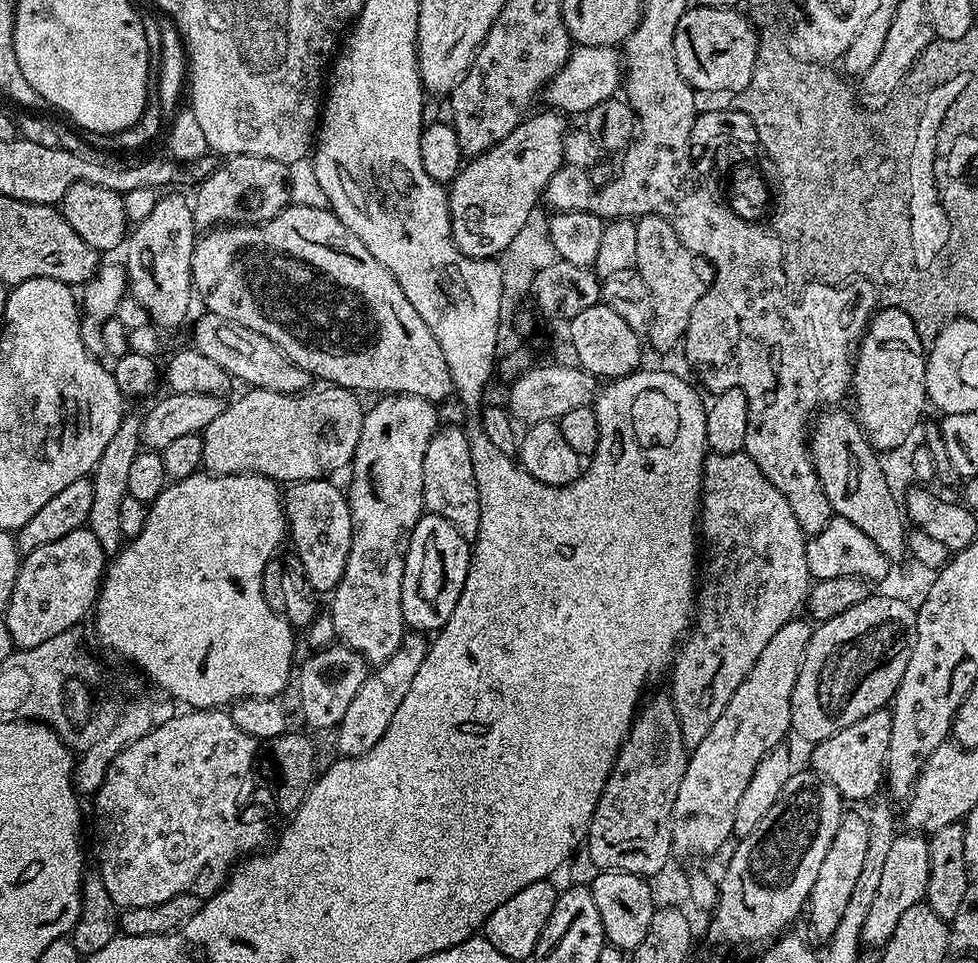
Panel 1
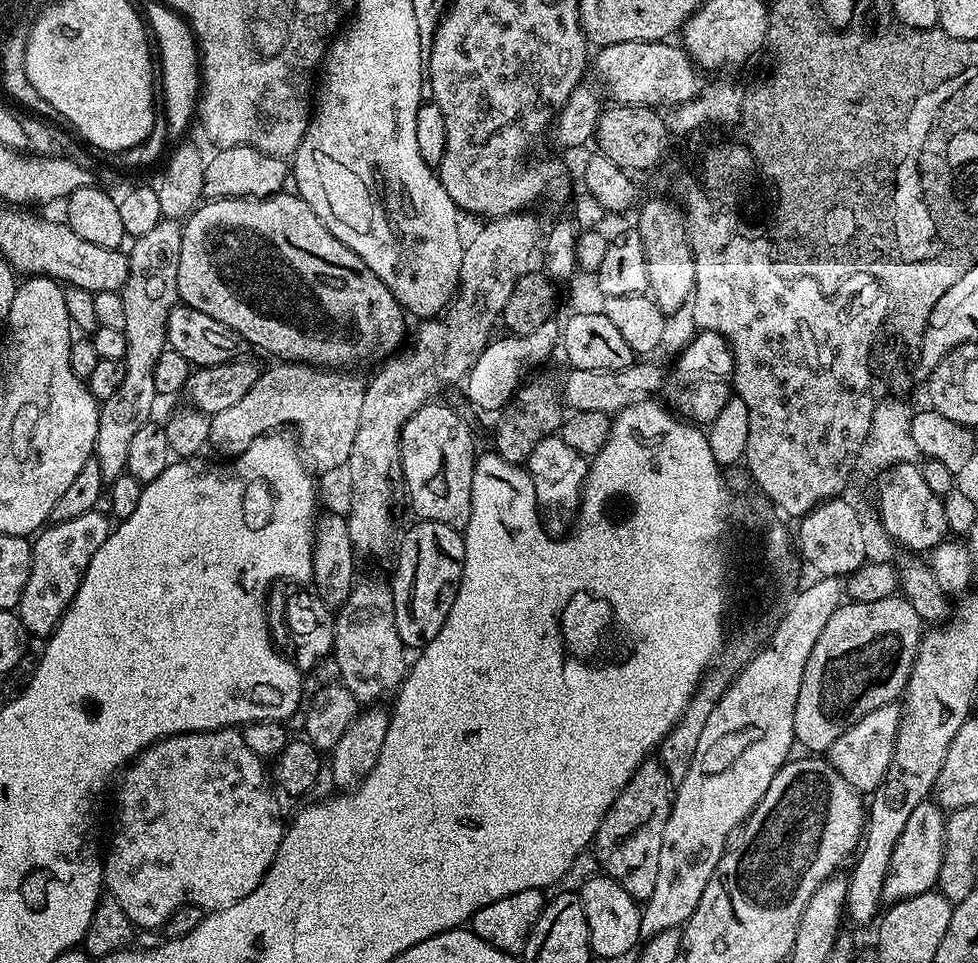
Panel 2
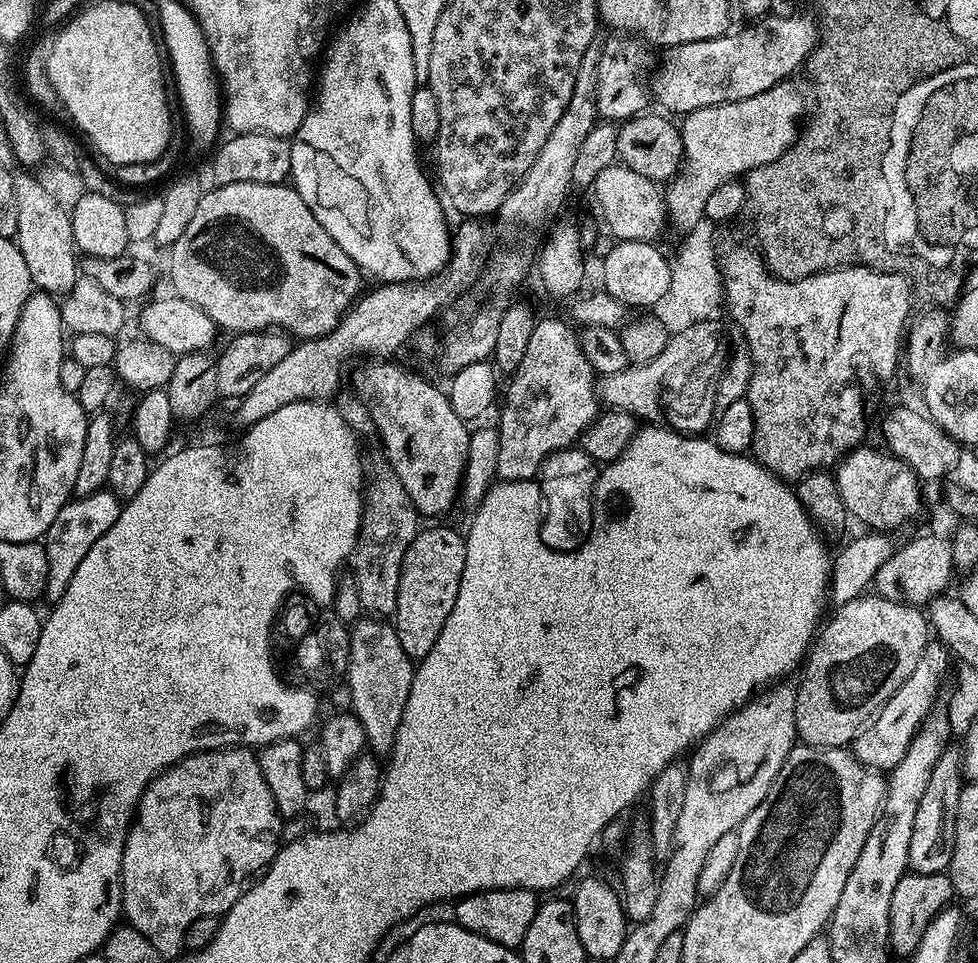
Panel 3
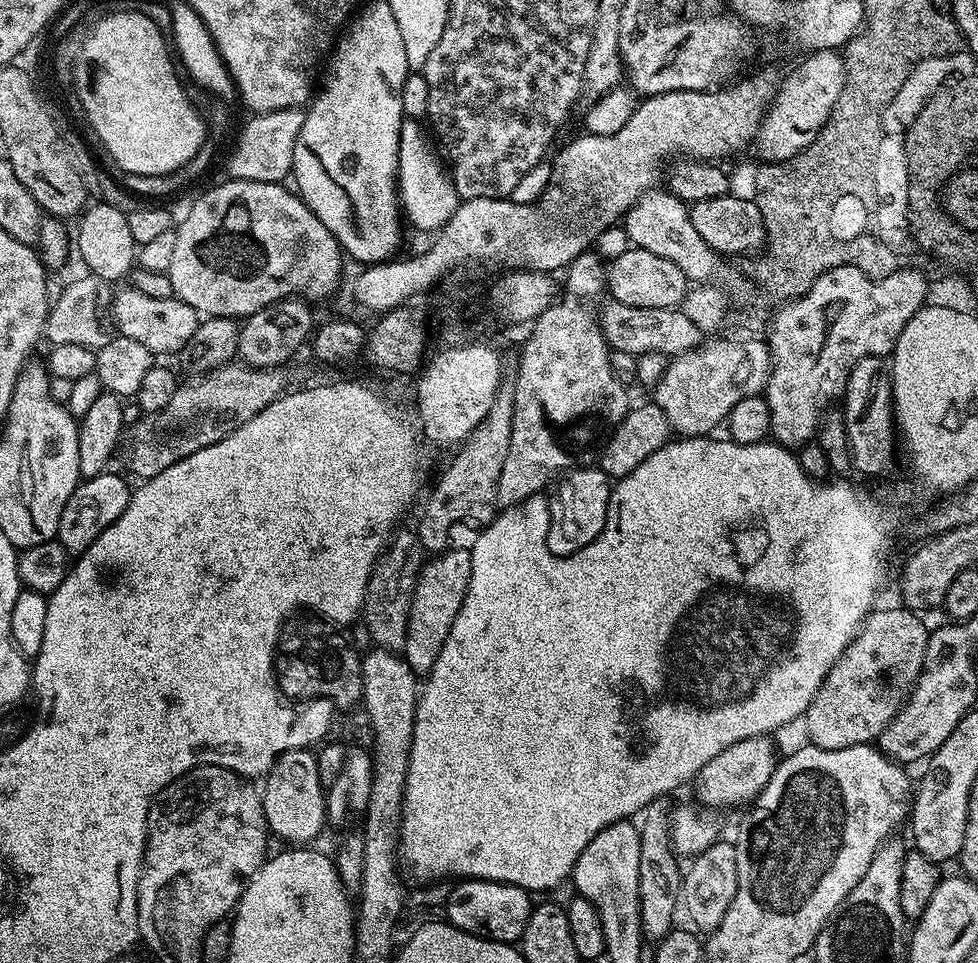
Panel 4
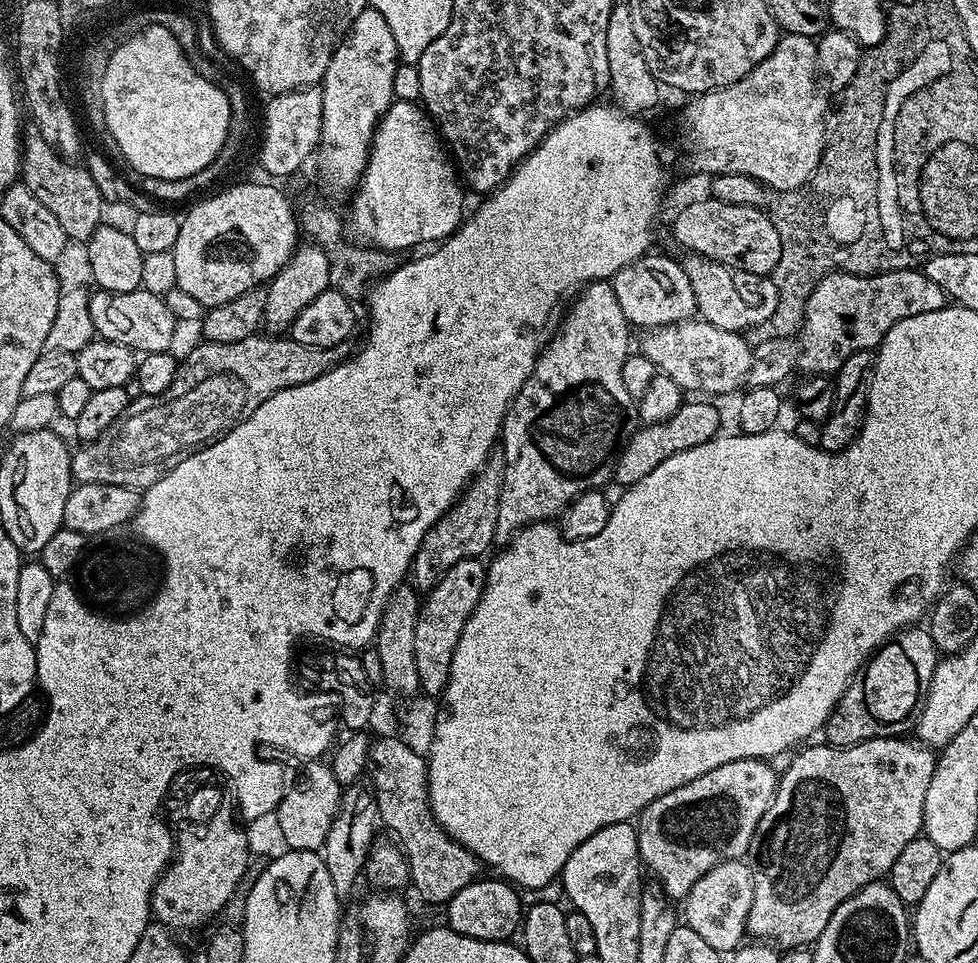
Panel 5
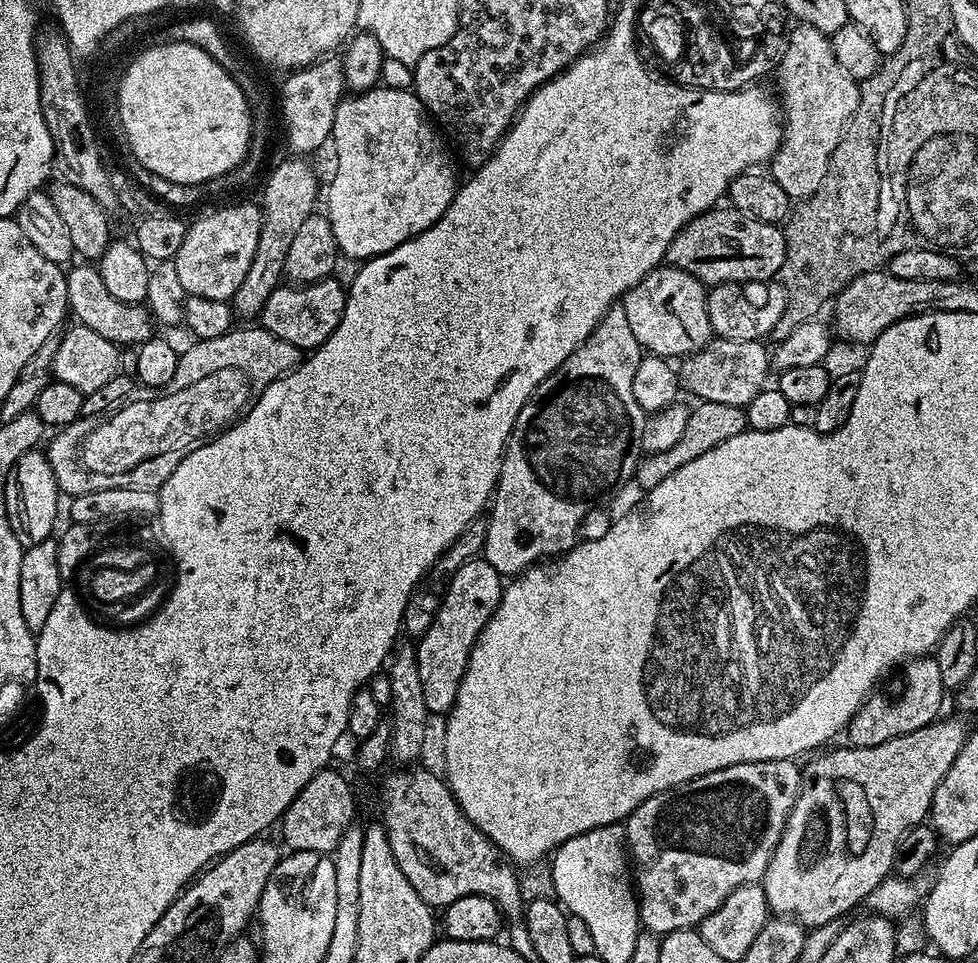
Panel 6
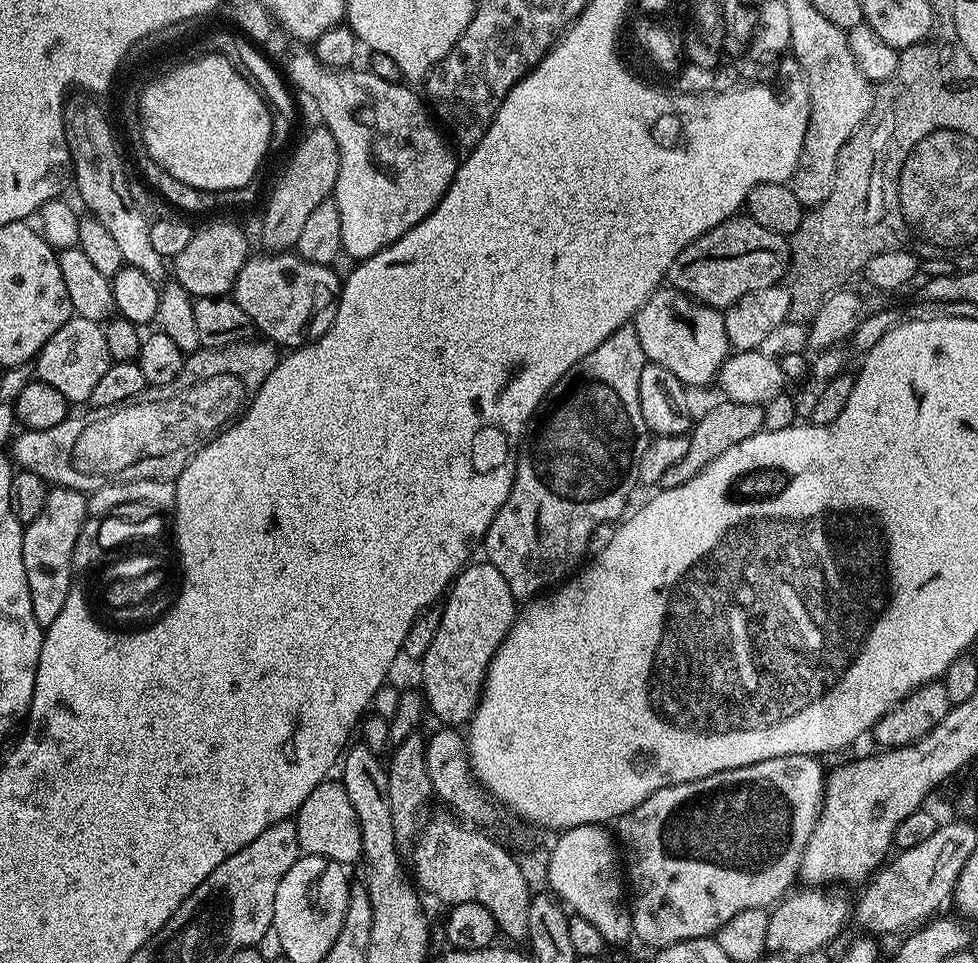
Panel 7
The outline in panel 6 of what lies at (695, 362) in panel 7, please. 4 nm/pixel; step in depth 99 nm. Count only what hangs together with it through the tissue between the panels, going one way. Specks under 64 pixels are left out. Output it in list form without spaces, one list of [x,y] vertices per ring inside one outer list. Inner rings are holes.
[[[661,266],[650,270],[638,286],[624,293],[622,306],[626,310],[626,319],[630,322],[630,330],[634,338],[638,338],[641,349],[653,356],[665,358],[685,358],[700,352],[713,339],[714,333],[710,326],[710,314],[708,313],[708,292],[705,285],[698,278],[686,274],[686,270],[678,270],[671,266]]]

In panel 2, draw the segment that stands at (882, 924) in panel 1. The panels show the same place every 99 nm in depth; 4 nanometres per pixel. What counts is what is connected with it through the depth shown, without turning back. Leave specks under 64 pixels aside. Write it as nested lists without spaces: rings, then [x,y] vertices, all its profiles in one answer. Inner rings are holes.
[[[931,799],[924,800],[914,810],[914,814],[910,814],[906,827],[898,838],[898,846],[894,846],[894,854],[890,856],[890,866],[886,870],[886,882],[882,886],[885,905],[894,905],[900,900],[914,898],[914,894],[926,894],[936,888],[946,842],[945,819],[945,809]]]

